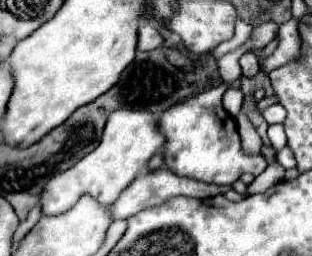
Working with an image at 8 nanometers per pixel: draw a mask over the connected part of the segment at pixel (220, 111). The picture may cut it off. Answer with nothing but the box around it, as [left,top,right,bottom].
[158,22,278,184]

